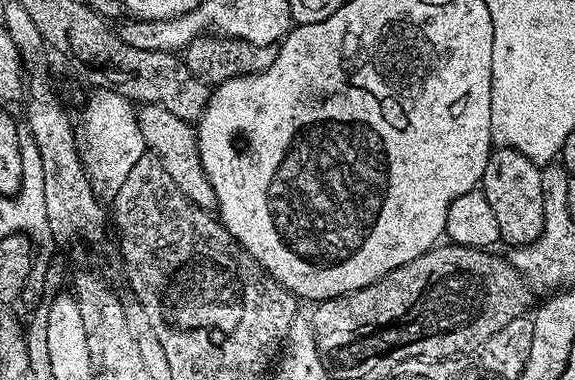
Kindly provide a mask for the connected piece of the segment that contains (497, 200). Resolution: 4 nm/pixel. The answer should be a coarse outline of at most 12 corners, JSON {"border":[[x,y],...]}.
{"border":[[493,147],[478,188],[500,239],[542,234],[541,165]]}

